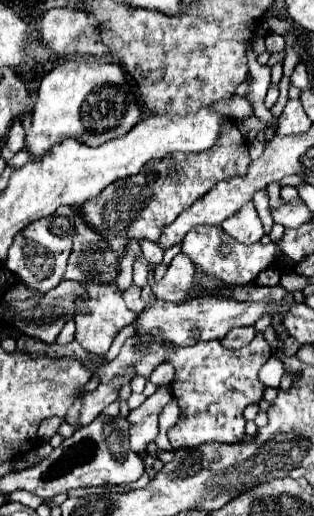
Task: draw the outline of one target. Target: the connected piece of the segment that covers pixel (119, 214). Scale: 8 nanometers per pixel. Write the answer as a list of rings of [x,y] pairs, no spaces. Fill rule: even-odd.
[[[225,122],[221,126],[221,136],[213,148],[197,154],[171,154],[157,162],[147,162],[139,174],[129,176],[121,182],[113,182],[101,190],[95,200],[81,204],[81,214],[87,226],[93,226],[101,234],[111,250],[117,254],[117,266],[129,240],[151,240],[161,238],[161,230],[169,226],[183,210],[187,210],[195,200],[203,198],[217,182],[229,180],[245,174],[249,168],[249,150],[247,142],[241,136],[235,122]]]

